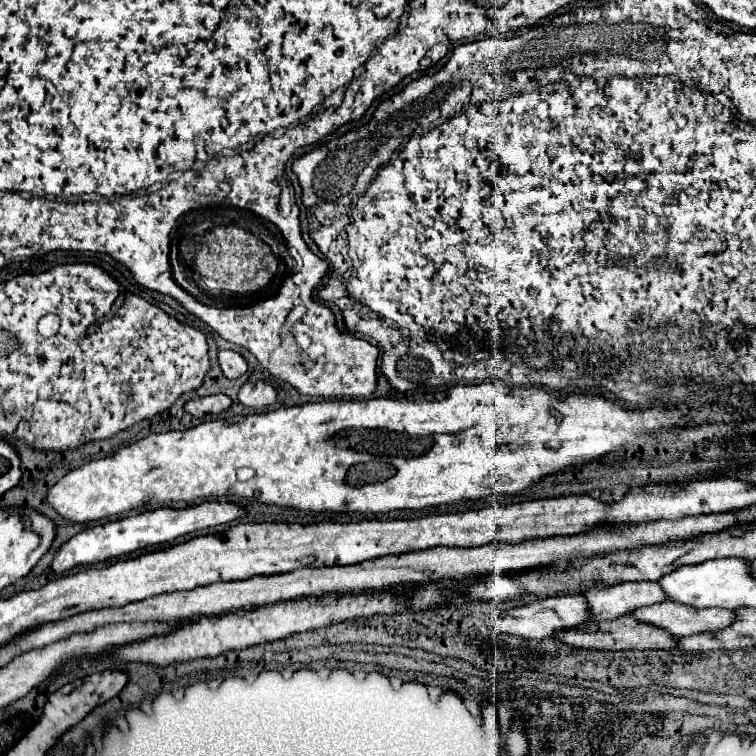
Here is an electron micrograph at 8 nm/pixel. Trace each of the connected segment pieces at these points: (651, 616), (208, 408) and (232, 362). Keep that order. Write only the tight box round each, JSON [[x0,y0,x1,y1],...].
[[631,601,735,637],[185,395,231,417],[219,351,247,379]]

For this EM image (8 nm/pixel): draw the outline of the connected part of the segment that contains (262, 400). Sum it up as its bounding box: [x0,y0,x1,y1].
[239,381,277,411]

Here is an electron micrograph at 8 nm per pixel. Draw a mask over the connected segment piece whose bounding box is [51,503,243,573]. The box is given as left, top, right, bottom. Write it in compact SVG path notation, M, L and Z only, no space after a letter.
M201 503L195 507L187 507L187 509L155 509L155 511L135 515L135 517L111 521L105 525L95 525L95 527L83 529L81 533L77 533L75 537L71 537L67 543L61 545L61 549L57 551L57 555L51 563L51 571L63 573L77 565L93 565L93 563L113 559L113 557L129 555L129 553L133 553L137 549L145 549L149 545L169 543L181 535L229 523L229 521L237 519L241 513L243 511L231 503Z

